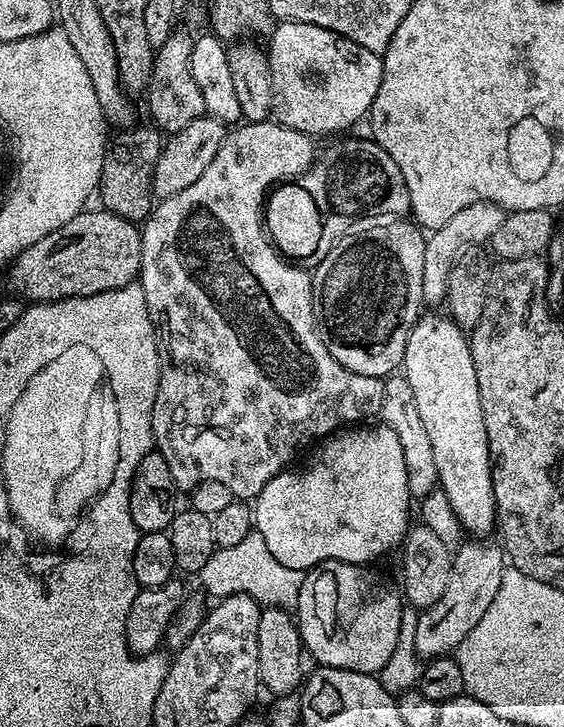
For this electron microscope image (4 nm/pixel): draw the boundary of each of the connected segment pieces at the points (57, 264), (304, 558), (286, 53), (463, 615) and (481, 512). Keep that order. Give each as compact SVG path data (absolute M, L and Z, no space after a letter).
M85 210L70 218L66 226L58 226L58 230L48 232L46 238L38 238L34 246L19 252L7 269L8 284L17 297L37 304L118 290L139 277L140 233L141 229L133 221L118 214Z
M383 422L373 424L376 424L373 428L348 426L339 434L325 439L319 445L321 448L301 468L293 467L270 478L254 498L254 530L262 534L267 549L283 566L307 570L325 564L327 560L368 566L371 560L403 545L410 527L408 511L411 508L413 511L414 501L410 486L406 486L402 445L398 443L398 434Z
M293 20L279 21L266 43L275 123L313 138L335 137L371 113L384 73L381 53L366 50L322 26Z
M465 542L455 549L452 558L452 573L450 574L450 586L434 606L423 609L416 620L416 629L412 632L412 644L416 647L416 652L420 656L425 656L425 661L431 662L447 657L455 653L460 644L478 626L482 614L490 610L490 602L494 602L495 596L498 595L498 586L502 586L502 574L506 567L506 553L499 543L484 544L488 542Z
M421 315L415 326L412 328L410 338L406 342L404 351L404 362L402 374L410 382L410 390L414 390L414 402L418 402L418 414L422 414L422 423L426 425L426 434L430 437L430 442L434 446L434 463L438 466L439 491L450 498L450 506L454 506L454 514L458 514L458 522L464 527L465 533L472 538L484 538L488 531L495 529L498 524L496 514L496 499L494 498L494 486L492 485L492 455L488 449L488 439L486 438L486 422L482 414L482 398L478 394L478 378L474 374L474 362L472 361L472 349L469 337L455 324L447 315L428 316Z

